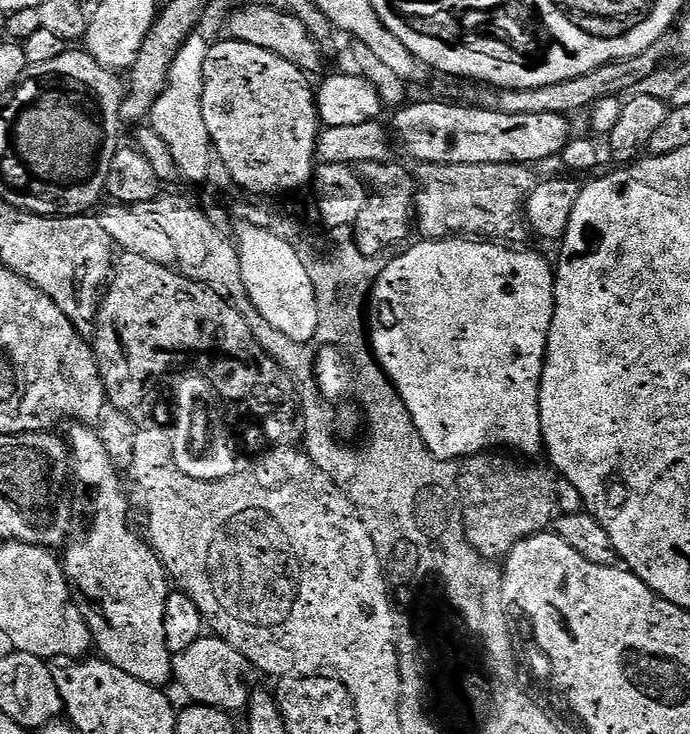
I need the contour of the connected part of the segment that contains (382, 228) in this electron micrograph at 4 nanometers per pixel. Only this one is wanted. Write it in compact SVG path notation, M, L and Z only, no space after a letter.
M383 160L359 165L359 176L374 193L368 207L354 225L355 242L358 250L364 255L382 255L395 243L407 241L408 231L411 228L413 231L416 214L416 182L411 171L407 172L402 165L396 163L392 160Z

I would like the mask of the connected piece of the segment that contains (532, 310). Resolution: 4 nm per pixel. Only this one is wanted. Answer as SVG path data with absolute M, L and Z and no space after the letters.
M449 238L419 241L408 246L400 257L390 260L386 270L376 280L370 295L370 347L377 364L383 368L396 393L406 402L418 426L418 434L439 460L463 461L469 456L489 450L511 450L524 458L536 458L545 451L540 417L540 379L544 369L544 355L548 353L548 335L556 309L556 274L544 256L536 252L519 252L507 248L504 242L485 242L479 238Z

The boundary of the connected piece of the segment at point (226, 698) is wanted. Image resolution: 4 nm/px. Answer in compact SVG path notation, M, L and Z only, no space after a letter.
M215 634L201 636L194 646L190 646L190 650L182 650L172 657L175 683L180 683L193 696L191 699L195 703L223 708L230 714L243 713L248 707L248 700L254 691L253 685L248 685L248 672L248 659L237 648L230 646L230 642Z

